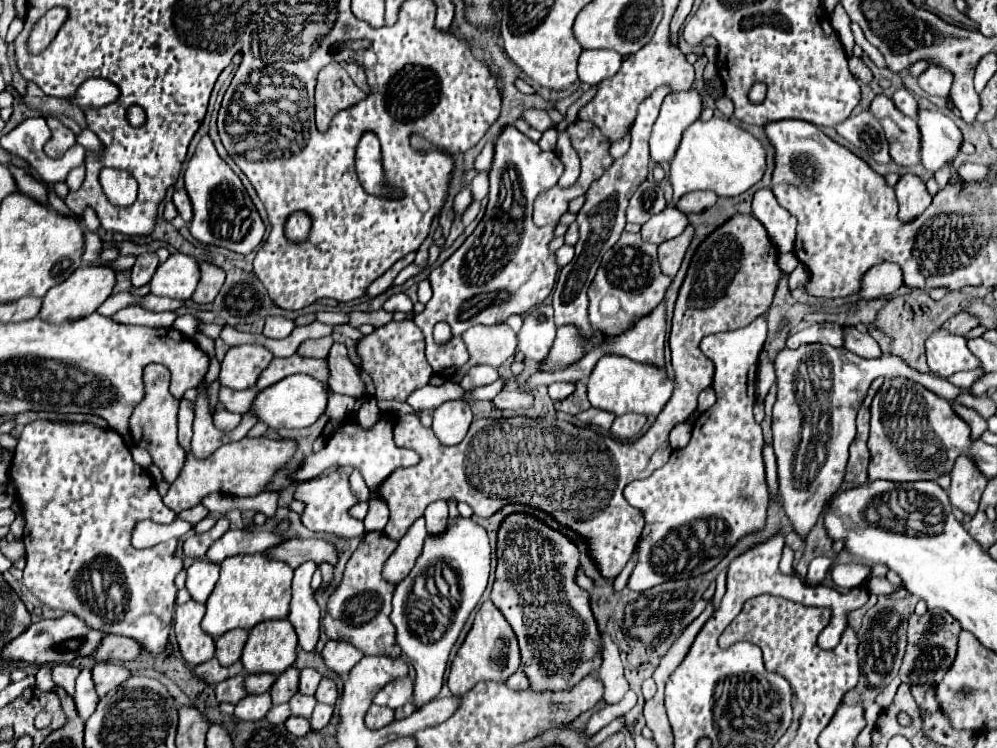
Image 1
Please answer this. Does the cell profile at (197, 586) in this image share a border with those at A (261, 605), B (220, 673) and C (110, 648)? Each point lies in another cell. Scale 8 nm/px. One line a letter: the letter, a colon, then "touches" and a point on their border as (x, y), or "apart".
A: touches (215, 584)
B: apart
C: apart

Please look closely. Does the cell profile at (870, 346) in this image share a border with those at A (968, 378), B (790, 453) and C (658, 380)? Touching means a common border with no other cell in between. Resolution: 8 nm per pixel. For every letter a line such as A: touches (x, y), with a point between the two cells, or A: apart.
A: apart
B: touches (860, 356)
C: apart

